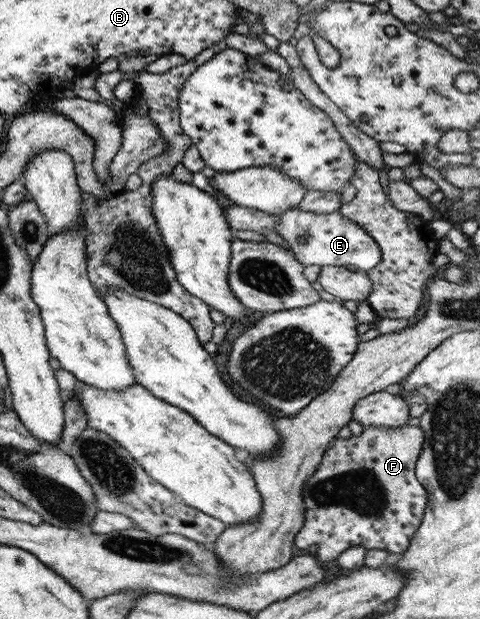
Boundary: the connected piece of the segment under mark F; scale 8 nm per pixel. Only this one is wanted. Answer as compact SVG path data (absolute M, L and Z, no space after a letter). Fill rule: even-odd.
M415 421L394 428L365 426L360 435L351 435L348 439L336 437L324 450L315 472L301 486L304 518L293 538L295 552L307 553L309 547L315 545L315 553L311 556L321 565L337 559L339 553L357 545L365 550L403 553L414 537L428 504L427 489L414 477L415 461L423 441L423 433Z

